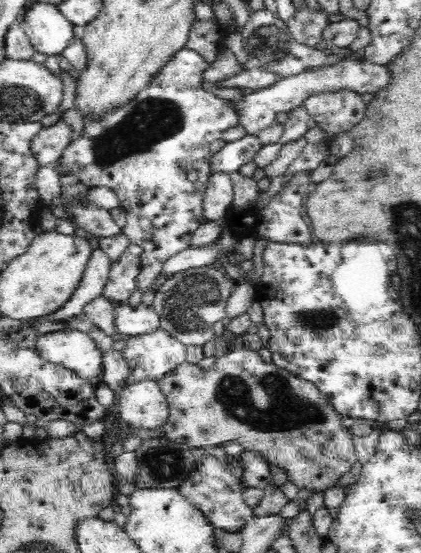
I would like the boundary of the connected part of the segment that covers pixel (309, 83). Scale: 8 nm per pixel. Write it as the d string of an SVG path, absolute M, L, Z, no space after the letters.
M355 55L333 65L315 66L294 76L284 76L272 86L243 95L241 100L234 101L234 103L236 103L236 109L238 109L239 124L245 128L246 134L258 136L260 130L268 128L275 121L278 112L290 112L298 108L311 93L320 90L337 92L339 89L346 88L361 95L366 94L366 92L373 94L387 86L388 82L390 82L390 71L388 71L386 65L374 64Z

